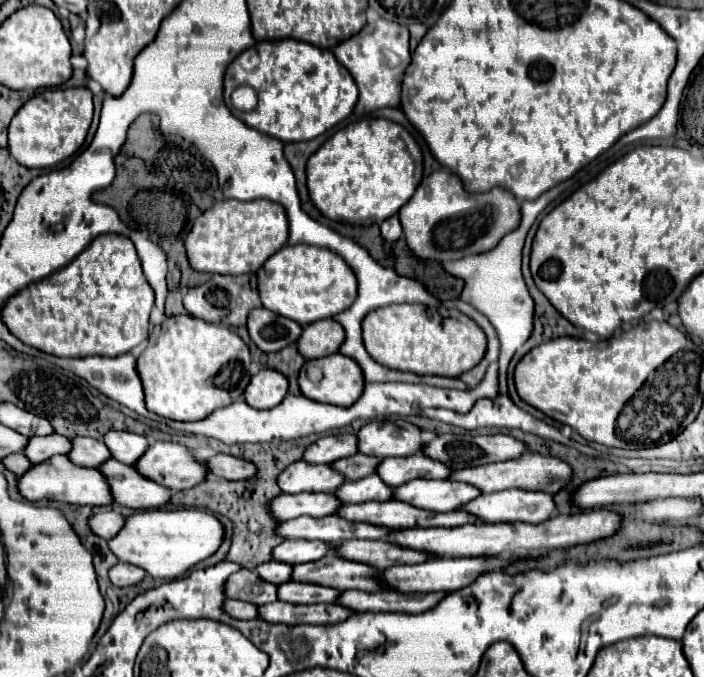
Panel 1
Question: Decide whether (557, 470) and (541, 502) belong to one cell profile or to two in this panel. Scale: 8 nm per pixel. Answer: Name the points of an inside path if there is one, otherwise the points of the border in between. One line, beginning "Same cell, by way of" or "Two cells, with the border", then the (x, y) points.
Two cells, with the border (482, 494), (491, 494), (514, 488), (522, 489), (525, 491), (542, 491), (543, 493), (554, 494)

